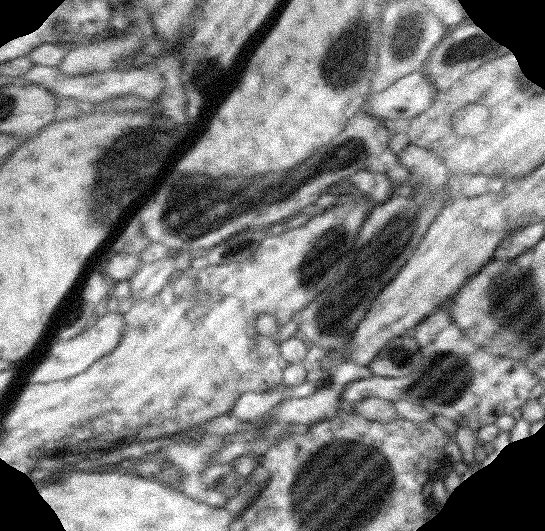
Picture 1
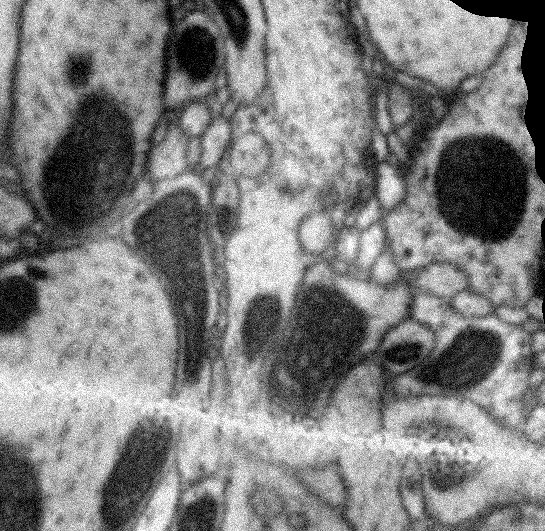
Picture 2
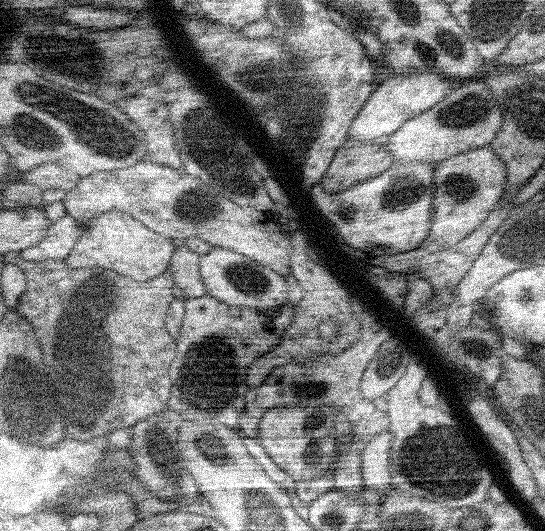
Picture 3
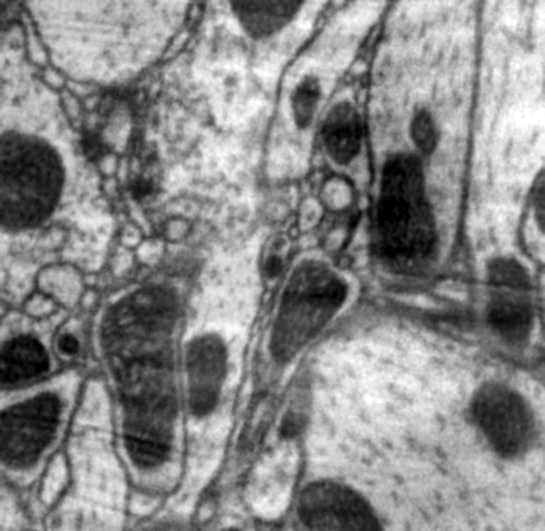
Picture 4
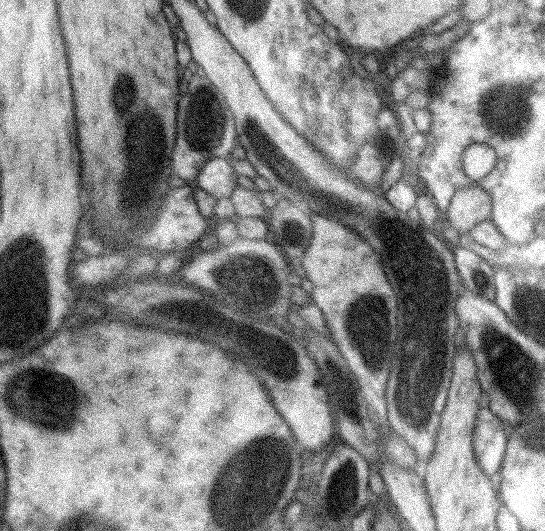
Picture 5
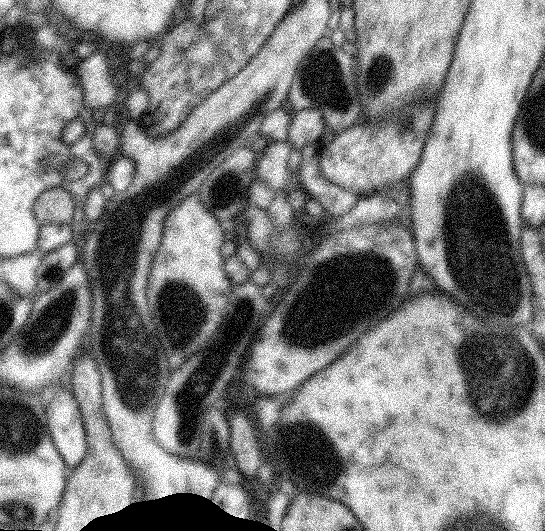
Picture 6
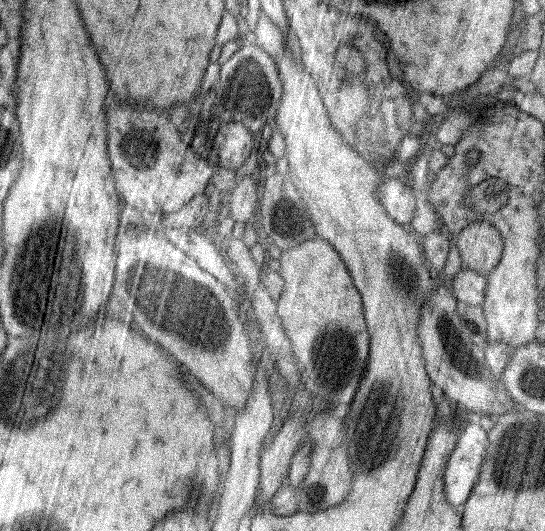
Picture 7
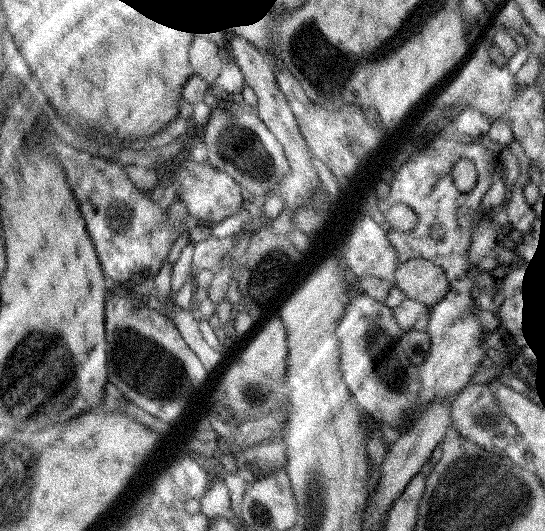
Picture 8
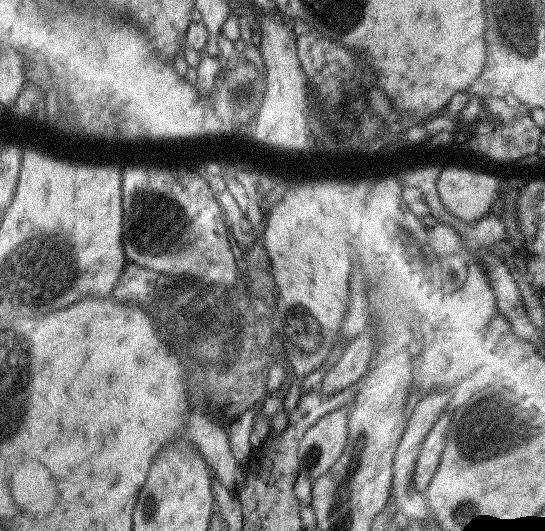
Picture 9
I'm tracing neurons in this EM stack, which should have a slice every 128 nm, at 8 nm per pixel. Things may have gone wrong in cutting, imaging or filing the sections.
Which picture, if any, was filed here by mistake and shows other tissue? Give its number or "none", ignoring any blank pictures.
3

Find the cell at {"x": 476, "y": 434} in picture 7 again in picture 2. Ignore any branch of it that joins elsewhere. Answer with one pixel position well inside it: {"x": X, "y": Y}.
{"x": 411, "y": 486}

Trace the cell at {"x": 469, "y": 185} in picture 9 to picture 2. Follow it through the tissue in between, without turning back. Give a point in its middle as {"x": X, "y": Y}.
{"x": 445, "y": 280}

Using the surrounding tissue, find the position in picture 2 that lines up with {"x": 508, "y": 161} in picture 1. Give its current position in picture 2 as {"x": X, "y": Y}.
{"x": 337, "y": 517}

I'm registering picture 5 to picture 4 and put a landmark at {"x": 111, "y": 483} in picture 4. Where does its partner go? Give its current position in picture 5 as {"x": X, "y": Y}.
{"x": 443, "y": 438}

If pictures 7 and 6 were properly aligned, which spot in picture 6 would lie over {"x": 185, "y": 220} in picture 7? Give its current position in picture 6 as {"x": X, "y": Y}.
{"x": 331, "y": 196}

